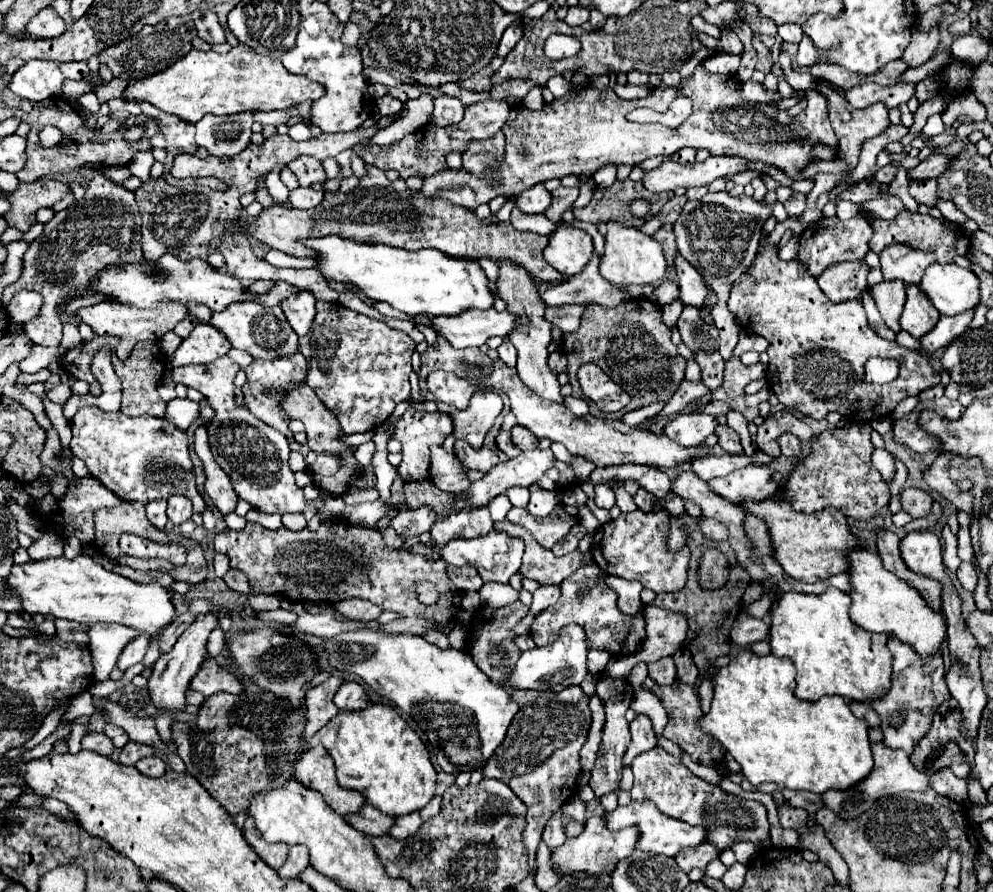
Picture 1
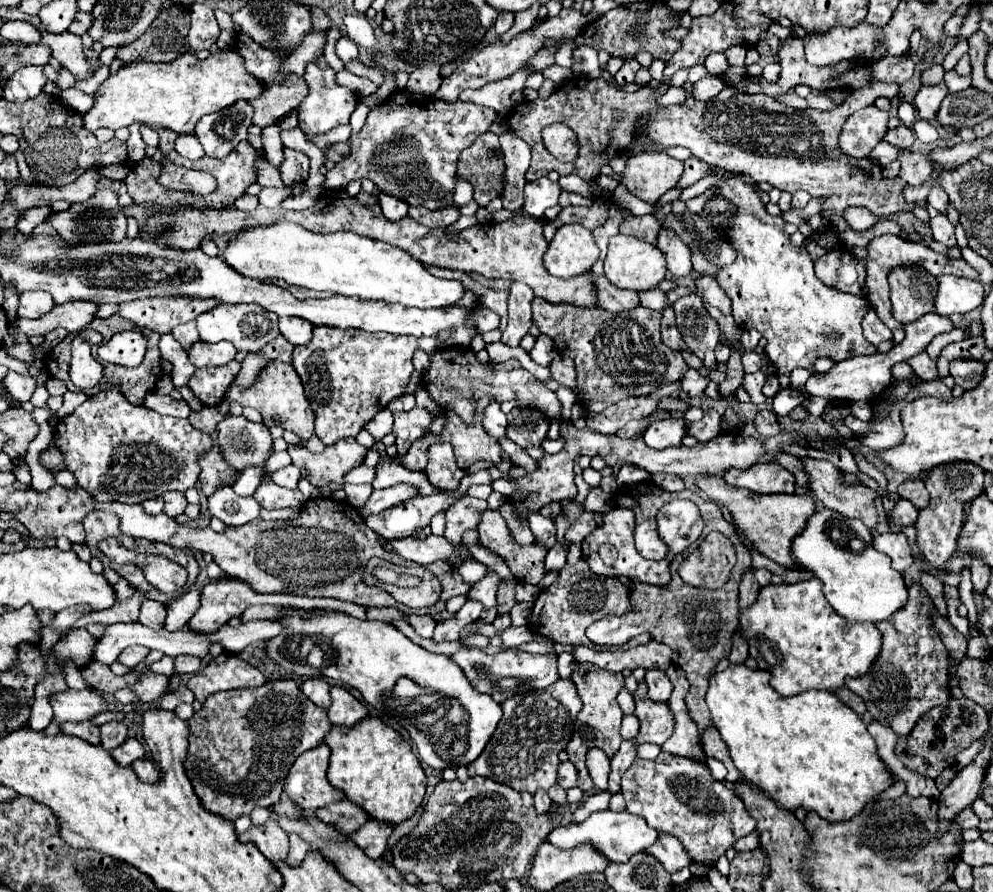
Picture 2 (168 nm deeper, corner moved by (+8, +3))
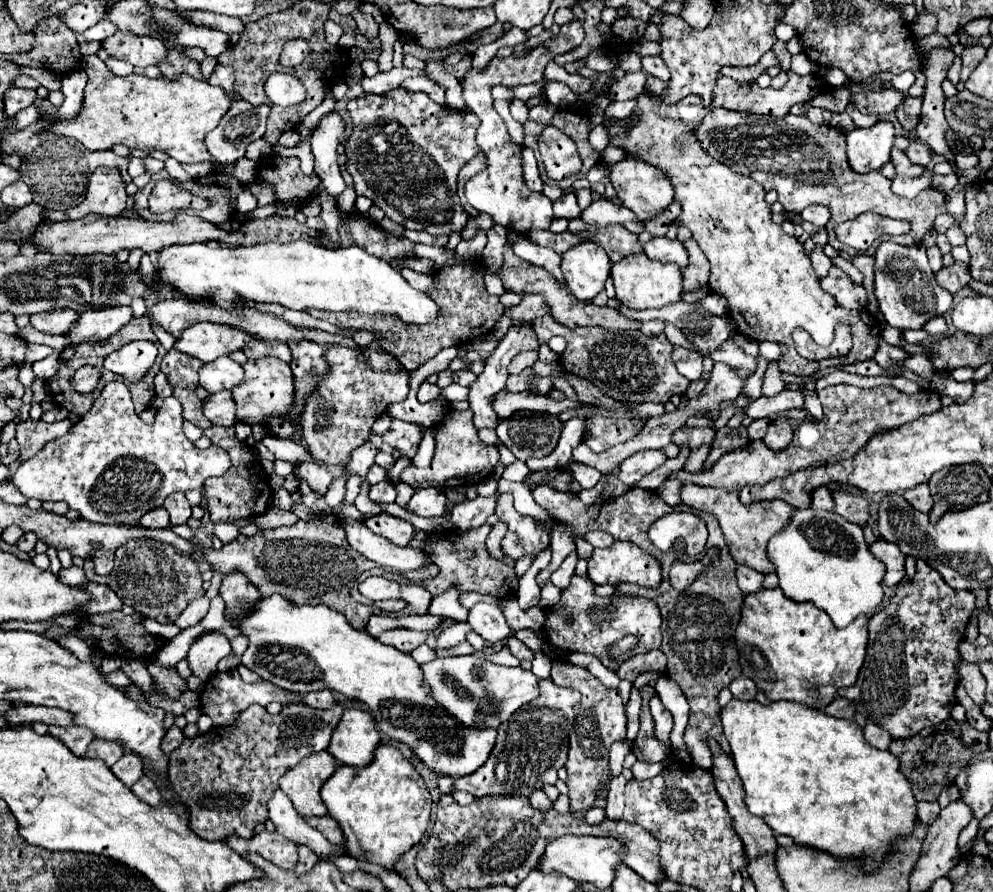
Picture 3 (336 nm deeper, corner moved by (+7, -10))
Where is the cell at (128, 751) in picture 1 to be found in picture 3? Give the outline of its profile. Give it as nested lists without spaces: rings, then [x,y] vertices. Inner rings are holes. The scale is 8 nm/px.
[[[125,752],[117,764],[111,766],[111,772],[127,786],[133,786],[143,776],[143,762],[137,754]]]

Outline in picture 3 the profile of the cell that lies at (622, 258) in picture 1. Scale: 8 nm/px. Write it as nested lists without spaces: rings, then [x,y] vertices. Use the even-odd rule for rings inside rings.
[[[631,254],[623,258],[621,262],[613,264],[611,278],[615,282],[617,298],[621,304],[633,308],[633,310],[647,310],[647,308],[663,308],[667,304],[679,302],[683,290],[683,278],[677,264],[663,264],[657,260],[649,260],[641,254]]]

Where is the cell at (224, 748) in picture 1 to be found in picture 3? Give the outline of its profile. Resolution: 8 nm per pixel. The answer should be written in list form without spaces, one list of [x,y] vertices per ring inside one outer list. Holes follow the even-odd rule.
[[[291,704],[283,706],[281,714],[271,716],[263,706],[249,706],[245,712],[239,714],[237,724],[233,726],[215,726],[209,734],[201,734],[193,740],[185,738],[183,744],[169,754],[169,780],[173,784],[173,790],[181,796],[181,802],[185,802],[185,806],[189,808],[189,828],[199,838],[209,842],[225,840],[231,834],[251,838],[255,826],[267,820],[267,800],[279,786],[279,778],[287,770],[297,766],[305,756],[327,750],[331,732],[341,720],[343,712],[345,706],[341,704],[335,704],[329,710],[315,710],[307,704]]]

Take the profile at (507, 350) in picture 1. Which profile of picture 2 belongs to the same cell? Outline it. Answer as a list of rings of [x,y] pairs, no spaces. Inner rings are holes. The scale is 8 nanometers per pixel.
[[[512,283],[510,287],[510,299],[508,299],[508,327],[502,333],[502,343],[508,347],[516,347],[520,339],[528,333],[532,325],[532,311],[530,301],[534,299],[534,293],[524,283]]]

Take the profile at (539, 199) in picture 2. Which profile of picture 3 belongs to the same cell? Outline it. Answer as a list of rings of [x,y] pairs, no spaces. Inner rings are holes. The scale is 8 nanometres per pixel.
[[[573,192],[563,194],[559,200],[553,202],[553,210],[555,210],[555,218],[579,218],[581,216],[581,208],[577,204],[577,198]]]

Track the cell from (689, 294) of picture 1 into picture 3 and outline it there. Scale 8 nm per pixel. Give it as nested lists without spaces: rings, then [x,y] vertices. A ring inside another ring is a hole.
[[[651,238],[643,252],[647,258],[657,258],[659,262],[675,262],[679,268],[687,266],[687,250],[679,240],[667,240],[667,238]]]

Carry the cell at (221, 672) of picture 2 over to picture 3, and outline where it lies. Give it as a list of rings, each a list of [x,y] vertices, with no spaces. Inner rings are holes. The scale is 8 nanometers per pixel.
[[[229,670],[229,672],[217,672],[215,676],[211,676],[205,682],[205,690],[201,692],[201,710],[203,714],[207,714],[215,726],[227,726],[227,724],[235,724],[235,720],[239,718],[239,712],[243,712],[245,708],[249,708],[251,704],[259,704],[259,706],[267,706],[269,702],[281,702],[281,704],[295,704],[295,702],[303,702],[303,696],[293,696],[287,690],[275,688],[275,684],[259,680],[253,684],[247,684],[241,680],[237,670]]]

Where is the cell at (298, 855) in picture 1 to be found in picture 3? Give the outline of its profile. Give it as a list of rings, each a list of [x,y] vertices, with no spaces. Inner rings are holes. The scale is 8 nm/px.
[[[299,846],[299,864],[297,864],[295,872],[297,872],[297,874],[305,874],[305,872],[309,872],[317,862],[319,862],[319,858],[315,856],[315,852],[311,852],[307,846]]]

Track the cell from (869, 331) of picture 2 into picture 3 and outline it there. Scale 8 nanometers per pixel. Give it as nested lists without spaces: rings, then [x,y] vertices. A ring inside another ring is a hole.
[[[885,340],[879,342],[879,350],[877,350],[877,354],[875,354],[875,362],[877,362],[883,370],[887,370],[889,366],[893,366],[895,362],[901,362],[901,360],[905,360],[905,358],[907,358],[907,352],[905,352],[905,350],[895,348],[895,346],[889,346]]]

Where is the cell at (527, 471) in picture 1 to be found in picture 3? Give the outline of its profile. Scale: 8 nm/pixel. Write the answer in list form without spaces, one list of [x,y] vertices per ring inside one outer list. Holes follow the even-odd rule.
[[[391,514],[373,516],[373,518],[365,520],[365,526],[371,528],[373,532],[385,536],[387,540],[391,540],[397,546],[407,546],[413,536],[413,524],[409,524],[407,520],[395,518]]]

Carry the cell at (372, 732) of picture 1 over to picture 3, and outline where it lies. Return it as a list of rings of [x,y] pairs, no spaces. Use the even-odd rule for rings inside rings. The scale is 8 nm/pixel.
[[[381,744],[375,760],[365,768],[339,766],[323,784],[321,798],[329,814],[339,822],[345,836],[345,854],[395,870],[395,862],[417,846],[427,828],[431,814],[431,794],[421,774],[391,744]]]

